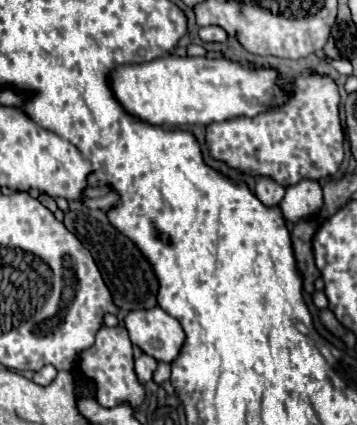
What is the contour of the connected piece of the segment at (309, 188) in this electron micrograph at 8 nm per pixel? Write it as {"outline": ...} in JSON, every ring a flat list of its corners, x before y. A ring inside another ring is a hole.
{"outline":[[302,179,296,185,286,187,286,195,280,201,280,209,284,217,292,223,296,219,304,219,322,207,322,187,318,181,312,179]]}

